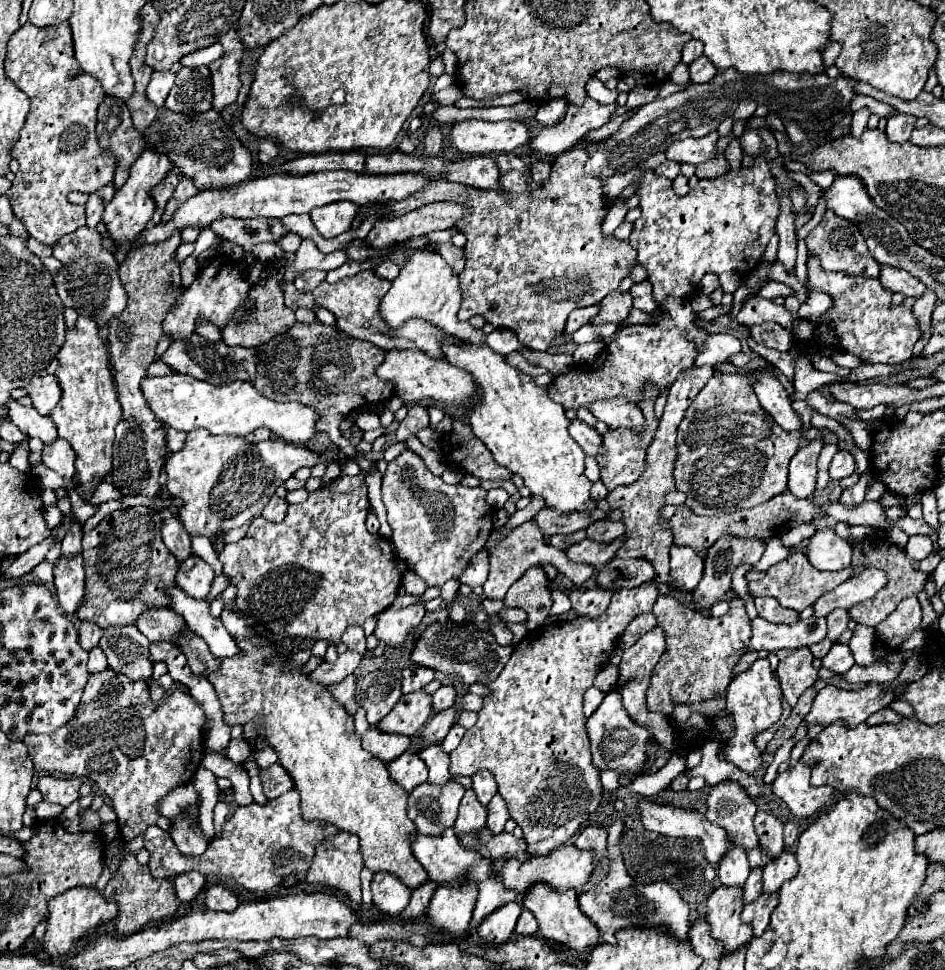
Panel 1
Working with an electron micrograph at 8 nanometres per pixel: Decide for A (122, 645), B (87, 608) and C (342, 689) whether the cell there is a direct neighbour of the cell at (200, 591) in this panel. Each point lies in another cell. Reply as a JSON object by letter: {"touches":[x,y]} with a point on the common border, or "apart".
{"A":"apart","B":{"touches":[175,574]},"C":"apart"}

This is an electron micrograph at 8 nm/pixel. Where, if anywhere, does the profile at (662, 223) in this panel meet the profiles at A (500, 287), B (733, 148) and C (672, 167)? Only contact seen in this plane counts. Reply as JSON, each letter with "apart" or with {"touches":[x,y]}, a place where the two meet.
{"A":{"touches":[635,249]},"B":{"touches":[736,170]},"C":{"touches":[662,175]}}

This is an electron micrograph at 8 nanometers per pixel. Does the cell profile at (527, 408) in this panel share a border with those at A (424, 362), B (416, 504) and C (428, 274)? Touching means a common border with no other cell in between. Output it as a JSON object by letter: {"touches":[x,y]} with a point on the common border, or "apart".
{"A":{"touches":[469,373]},"B":"apart","C":{"touches":[467,340]}}

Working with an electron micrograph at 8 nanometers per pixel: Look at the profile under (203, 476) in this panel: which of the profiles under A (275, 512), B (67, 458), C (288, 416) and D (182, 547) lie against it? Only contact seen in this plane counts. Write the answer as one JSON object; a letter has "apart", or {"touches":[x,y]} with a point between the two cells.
{"A":{"touches":[267,503]},"B":"apart","C":{"touches":[216,434]},"D":{"touches":[184,525]}}

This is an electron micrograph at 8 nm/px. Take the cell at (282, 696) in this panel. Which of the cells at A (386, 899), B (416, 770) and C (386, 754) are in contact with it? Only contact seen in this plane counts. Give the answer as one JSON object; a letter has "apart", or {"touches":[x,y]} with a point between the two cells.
{"A":{"touches":[396,876]},"B":{"touches":[395,780]},"C":{"touches":[371,752]}}

